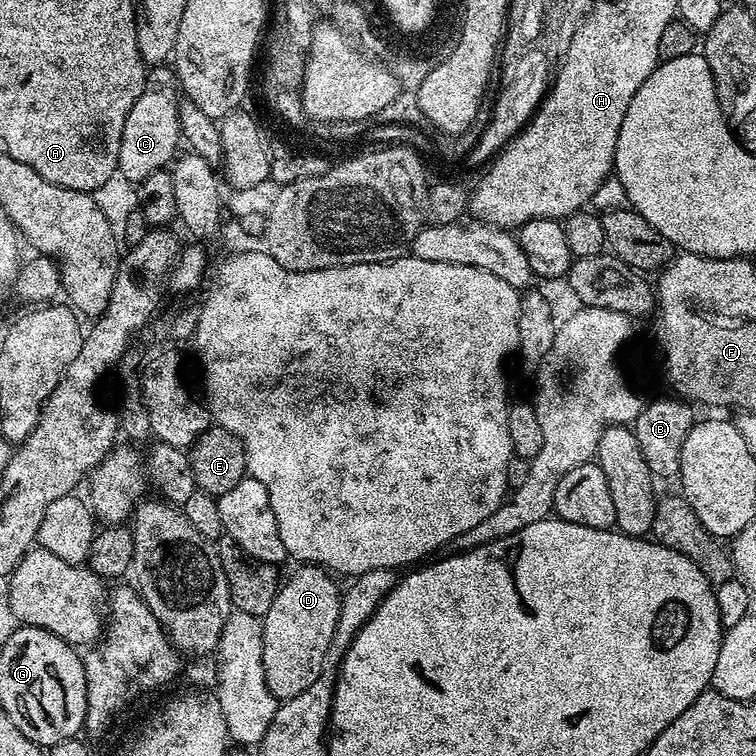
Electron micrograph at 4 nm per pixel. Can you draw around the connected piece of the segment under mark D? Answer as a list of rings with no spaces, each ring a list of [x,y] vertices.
[[[304,564],[288,581],[279,585],[276,597],[262,617],[262,667],[265,670],[265,685],[276,701],[283,702],[302,694],[306,686],[314,686],[320,676],[325,675],[324,663],[330,660],[332,639],[338,626],[340,613],[341,585],[336,585],[337,577],[329,569],[315,564]]]

